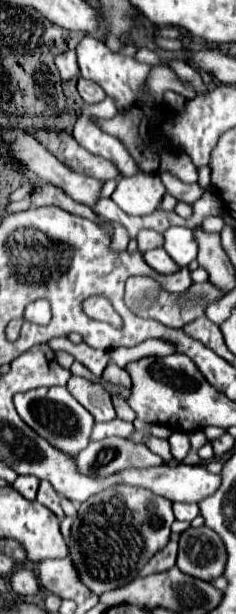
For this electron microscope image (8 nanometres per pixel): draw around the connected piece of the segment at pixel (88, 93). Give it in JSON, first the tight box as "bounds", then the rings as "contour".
{"bounds":[77,77,107,103],"contour":[[[79,77],[77,91],[79,91],[79,95],[83,97],[85,103],[101,103],[107,97],[105,91],[97,83],[93,83],[89,79],[83,79],[83,77]]]}

